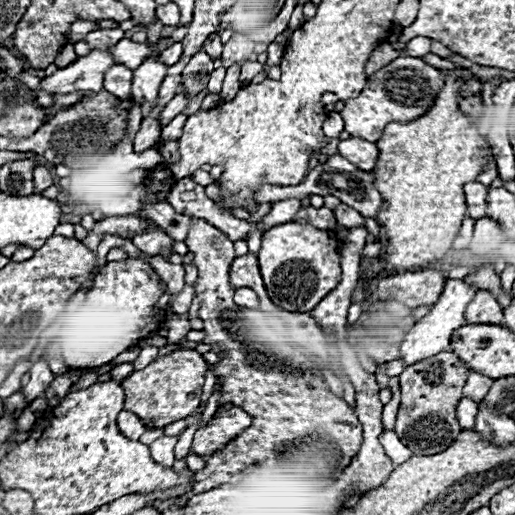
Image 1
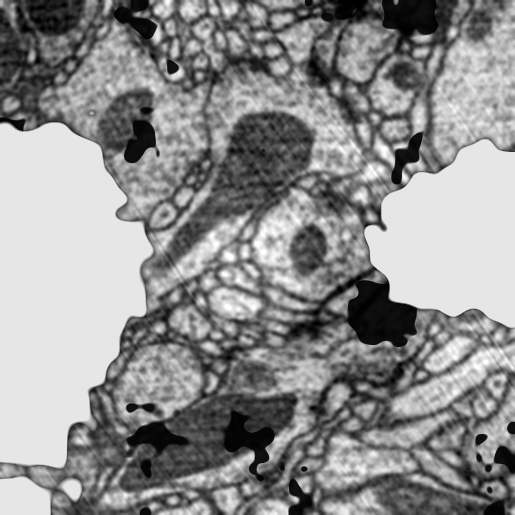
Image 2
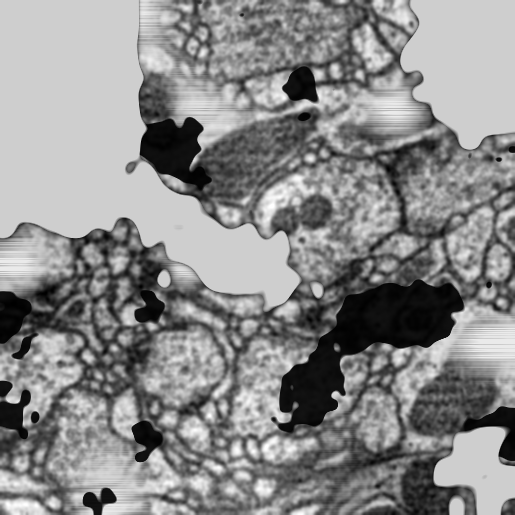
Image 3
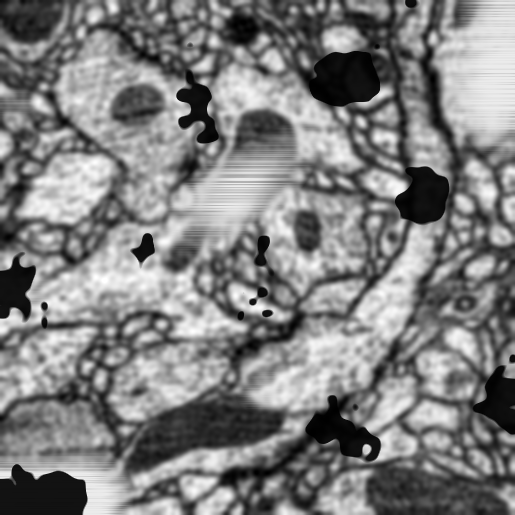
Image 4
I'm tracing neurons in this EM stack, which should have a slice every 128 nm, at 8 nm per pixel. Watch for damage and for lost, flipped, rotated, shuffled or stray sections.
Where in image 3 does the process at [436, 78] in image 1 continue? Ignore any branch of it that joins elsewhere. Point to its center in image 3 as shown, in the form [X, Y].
[376, 56]

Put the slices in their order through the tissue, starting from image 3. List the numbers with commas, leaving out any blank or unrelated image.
3, 4, 2, 1

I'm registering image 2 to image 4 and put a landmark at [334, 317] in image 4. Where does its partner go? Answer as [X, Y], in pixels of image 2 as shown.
[341, 317]

